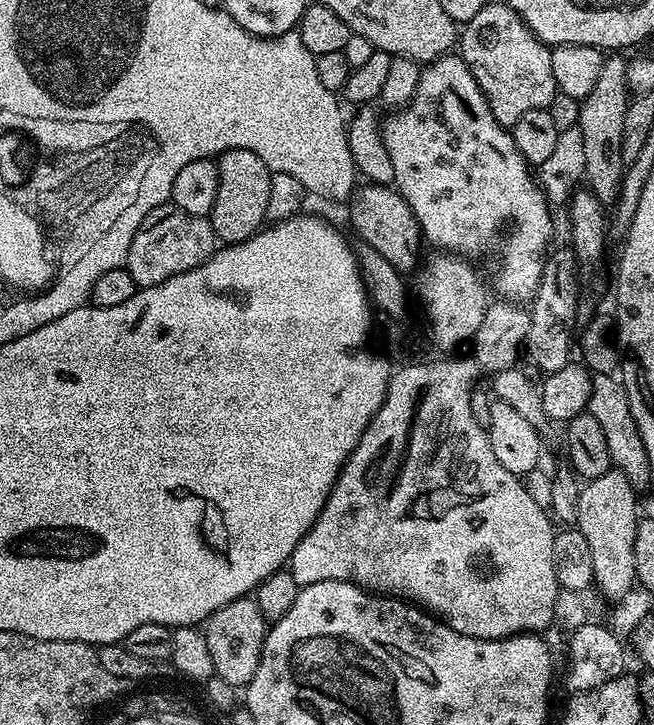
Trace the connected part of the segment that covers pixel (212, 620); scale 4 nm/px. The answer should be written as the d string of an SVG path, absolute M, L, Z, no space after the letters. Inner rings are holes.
M251 595L240 596L234 602L218 609L213 616L209 616L202 631L206 638L206 646L210 646L210 659L214 662L215 675L221 676L234 689L243 689L254 678L254 670L258 670L258 662L262 658L262 646L266 635L266 621L255 599Z

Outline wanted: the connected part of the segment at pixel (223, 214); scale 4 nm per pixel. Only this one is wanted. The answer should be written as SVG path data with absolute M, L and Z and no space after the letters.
M226 150L216 160L218 170L218 192L214 194L214 206L210 213L212 229L217 241L224 244L236 244L239 240L248 240L267 221L270 180L266 162L250 150Z

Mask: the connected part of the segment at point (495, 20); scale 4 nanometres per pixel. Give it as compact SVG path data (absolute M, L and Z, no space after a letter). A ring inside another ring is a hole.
M486 2L458 36L458 54L474 74L494 118L510 126L529 110L547 108L557 87L551 66L552 48L543 44L506 2Z

